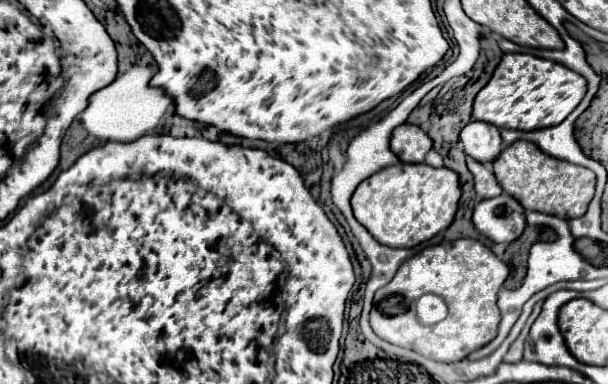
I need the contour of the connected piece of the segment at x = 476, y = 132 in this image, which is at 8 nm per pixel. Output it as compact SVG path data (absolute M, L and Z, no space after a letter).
M470 122L460 132L460 140L464 144L464 152L478 162L492 162L502 150L500 130L488 122Z

